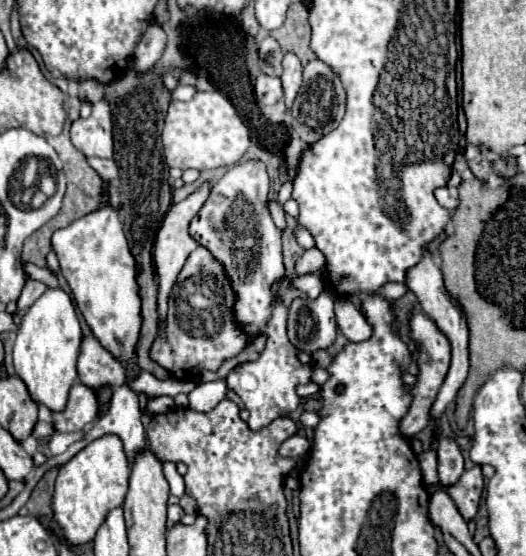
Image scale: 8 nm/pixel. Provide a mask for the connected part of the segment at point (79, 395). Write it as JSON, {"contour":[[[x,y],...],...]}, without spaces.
{"contour":[[[74,383],[70,389],[68,405],[62,411],[52,413],[52,427],[58,433],[80,431],[84,425],[98,417],[98,401],[90,387]]]}

